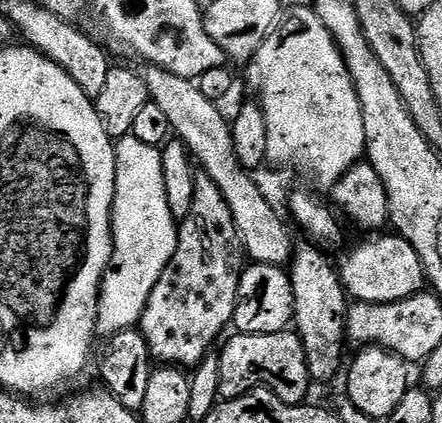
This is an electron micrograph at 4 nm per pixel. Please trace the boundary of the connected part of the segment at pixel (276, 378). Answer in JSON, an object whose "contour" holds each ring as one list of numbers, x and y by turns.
{"contour":[[292,329,270,334,234,333,233,339,220,347,219,392,228,400,243,396,249,390,270,390,279,400,292,406,302,405,309,394,311,379,307,368,305,346]]}

